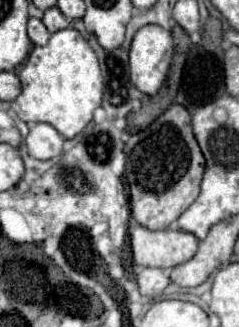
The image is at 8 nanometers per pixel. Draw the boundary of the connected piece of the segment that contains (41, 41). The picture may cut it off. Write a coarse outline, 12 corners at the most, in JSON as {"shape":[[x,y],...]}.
{"shape":[[29,19],[27,35],[35,45],[49,41],[49,31],[39,19]]}

